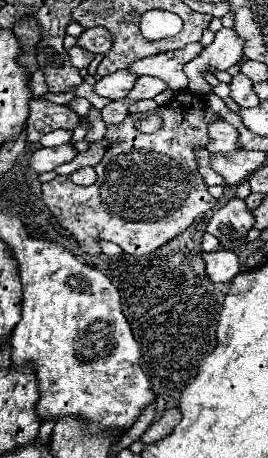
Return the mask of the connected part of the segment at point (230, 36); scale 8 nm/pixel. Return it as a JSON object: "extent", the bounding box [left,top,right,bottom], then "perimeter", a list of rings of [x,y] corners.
{"extent":[184,30,244,96],"perimeter":[[[218,30],[214,42],[206,46],[204,52],[188,62],[188,66],[184,68],[184,72],[188,74],[188,90],[198,96],[212,92],[212,86],[202,78],[202,74],[206,74],[206,70],[228,70],[242,58],[242,48],[244,38],[240,38],[236,30]]]}

